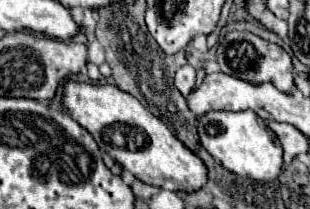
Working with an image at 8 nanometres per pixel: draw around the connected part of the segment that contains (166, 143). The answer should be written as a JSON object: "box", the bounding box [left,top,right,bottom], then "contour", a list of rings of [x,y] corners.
{"box":[65,81,207,193],"contour":[[[69,81],[65,85],[65,105],[71,117],[95,137],[101,151],[107,151],[139,181],[185,193],[199,191],[207,183],[207,165],[203,159],[185,147],[185,143],[181,143],[167,125],[147,111],[133,95],[127,95],[113,85]]]}

